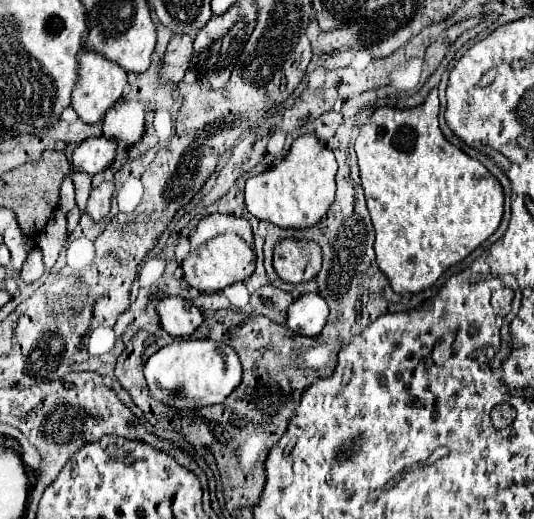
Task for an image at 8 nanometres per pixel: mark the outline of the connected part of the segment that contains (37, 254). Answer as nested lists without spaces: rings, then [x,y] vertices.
[[[34,246],[30,252],[28,252],[28,256],[26,256],[26,260],[24,260],[24,266],[22,266],[22,272],[20,272],[20,278],[24,280],[24,282],[34,282],[34,280],[38,280],[40,276],[44,274],[44,262],[42,262],[42,250],[38,248],[38,246]]]

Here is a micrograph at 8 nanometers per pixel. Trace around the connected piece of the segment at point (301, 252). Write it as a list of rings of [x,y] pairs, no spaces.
[[[284,238],[274,244],[274,270],[284,282],[312,280],[322,264],[322,250],[316,242]]]

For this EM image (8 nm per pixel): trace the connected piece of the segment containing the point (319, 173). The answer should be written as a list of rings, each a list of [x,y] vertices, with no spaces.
[[[304,134],[296,138],[290,152],[266,172],[246,180],[246,208],[258,220],[268,220],[276,226],[312,226],[316,224],[334,202],[334,176],[336,160],[316,136]]]

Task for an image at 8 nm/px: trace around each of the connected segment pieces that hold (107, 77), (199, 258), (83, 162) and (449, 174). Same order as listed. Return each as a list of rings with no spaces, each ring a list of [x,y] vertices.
[[[94,50],[80,54],[80,80],[72,94],[72,108],[86,124],[96,124],[104,118],[106,110],[112,108],[124,94],[126,88],[126,70],[120,70],[116,62],[108,62],[108,58],[102,58],[102,54],[96,54]]]
[[[208,214],[204,216],[194,232],[190,234],[190,252],[182,260],[184,280],[198,292],[218,292],[230,284],[244,282],[254,272],[254,244],[250,222],[242,216],[232,214]]]
[[[94,136],[80,142],[72,154],[76,170],[88,172],[90,176],[106,170],[116,156],[116,140],[106,136]]]
[[[438,88],[414,108],[378,108],[356,138],[362,188],[376,230],[374,252],[378,268],[386,274],[394,292],[422,292],[436,284],[442,272],[492,236],[502,220],[504,194],[500,182],[476,158],[452,146],[438,128]]]

